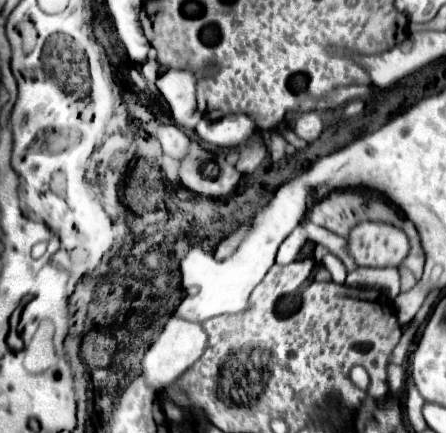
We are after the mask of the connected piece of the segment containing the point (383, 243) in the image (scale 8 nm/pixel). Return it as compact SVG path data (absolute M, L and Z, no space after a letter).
M360 222L346 236L346 252L358 268L398 268L408 250L408 236L386 222Z

